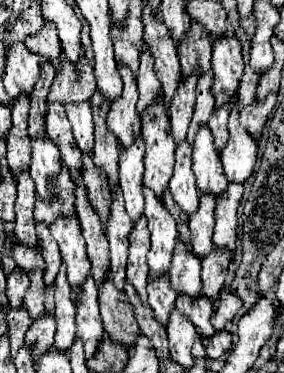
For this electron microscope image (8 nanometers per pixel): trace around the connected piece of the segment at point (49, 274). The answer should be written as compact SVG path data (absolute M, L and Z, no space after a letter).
M38 222L36 224L36 232L38 232L38 246L40 246L40 252L42 252L44 262L46 262L44 284L46 286L52 286L54 284L54 278L58 274L58 268L60 268L60 250L58 250L56 240L50 236L48 226L44 226L44 224Z

